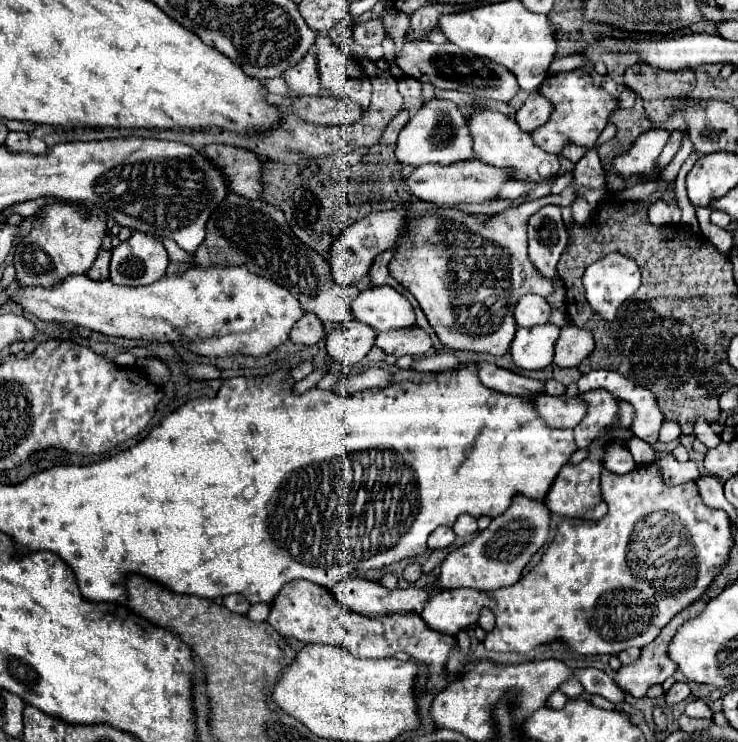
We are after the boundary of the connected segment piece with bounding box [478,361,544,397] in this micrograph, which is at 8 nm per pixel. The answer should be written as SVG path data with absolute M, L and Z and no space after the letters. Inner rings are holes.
M478 363L478 377L484 385L488 385L490 389L496 389L500 393L506 395L518 395L518 397L530 397L532 395L540 395L544 393L544 383L536 381L536 379L528 379L524 375L512 373L508 369L502 369L494 363Z

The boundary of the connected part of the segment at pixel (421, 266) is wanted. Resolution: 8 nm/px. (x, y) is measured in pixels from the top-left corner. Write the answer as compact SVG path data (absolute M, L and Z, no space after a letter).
M573 187L566 188L559 195L548 195L540 199L532 199L524 205L512 205L500 215L492 215L488 221L482 221L474 215L466 215L456 209L444 209L444 215L434 211L434 219L424 213L420 219L412 219L408 223L408 239L398 247L396 257L390 263L390 273L396 281L400 281L420 303L430 327L442 341L442 345L454 351L476 351L490 353L502 357L516 333L514 307L522 295L534 293L540 297L548 297L554 293L556 283L536 271L534 263L528 259L526 251L526 221L547 204L571 207L574 200Z

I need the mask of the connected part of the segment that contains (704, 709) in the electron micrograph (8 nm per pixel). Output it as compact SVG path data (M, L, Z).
M694 699L686 703L686 715L696 717L696 719L712 719L710 707L702 699Z

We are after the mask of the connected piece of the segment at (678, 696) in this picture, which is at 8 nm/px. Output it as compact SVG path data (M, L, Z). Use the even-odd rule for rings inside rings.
M674 683L672 689L666 693L666 705L672 707L672 705L678 705L682 701L686 701L690 697L690 687L688 683Z

